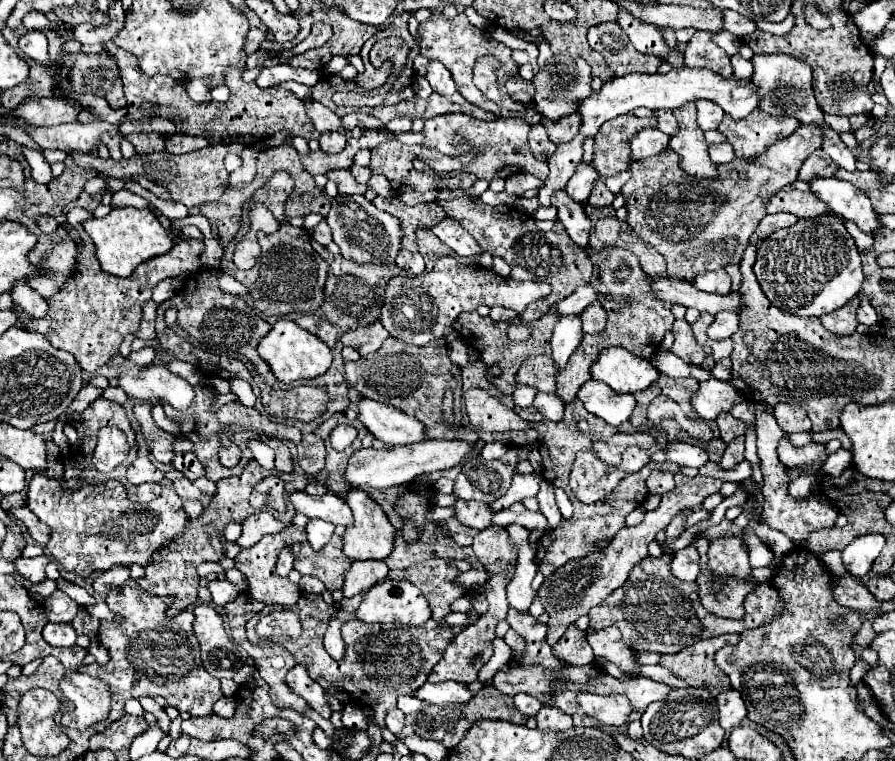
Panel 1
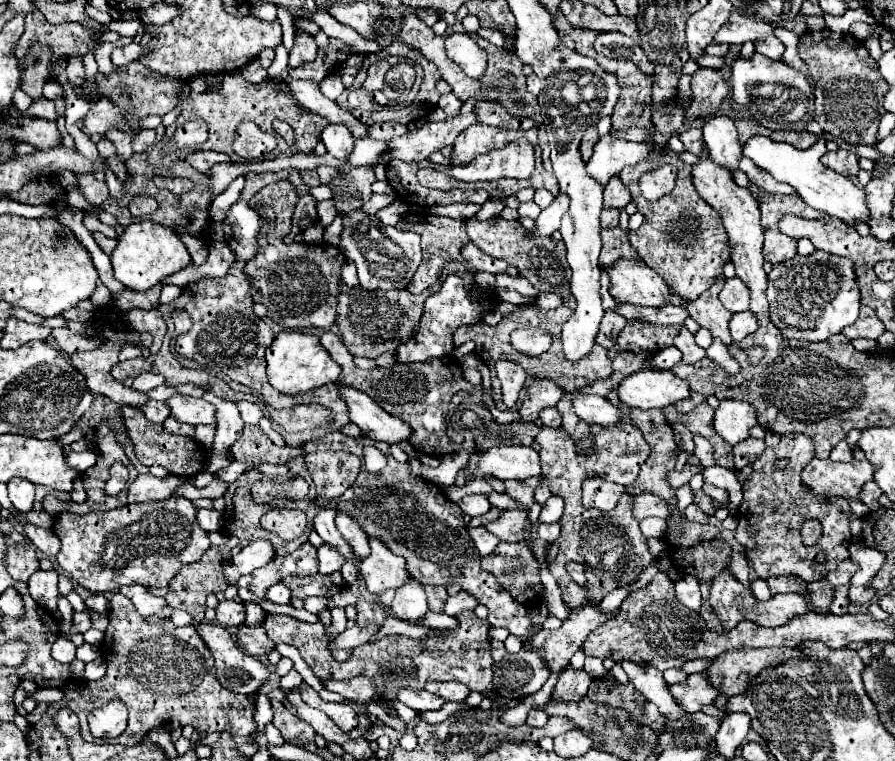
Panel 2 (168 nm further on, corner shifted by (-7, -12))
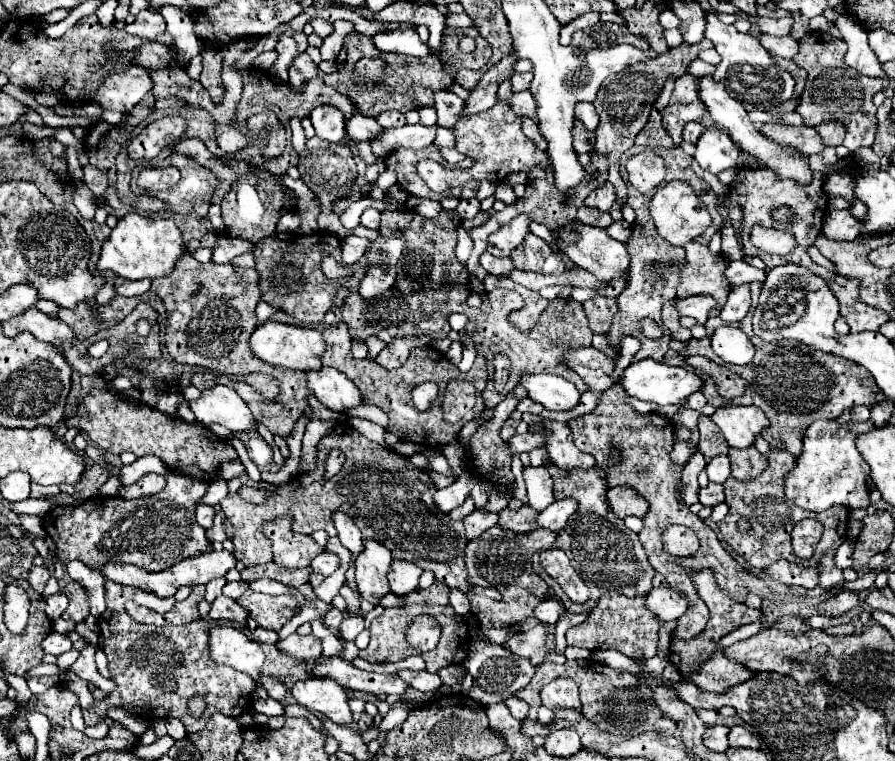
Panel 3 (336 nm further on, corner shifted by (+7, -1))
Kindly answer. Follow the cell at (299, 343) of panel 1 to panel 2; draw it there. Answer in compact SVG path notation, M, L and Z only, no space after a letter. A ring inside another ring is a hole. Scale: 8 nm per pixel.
M298 331L278 333L272 345L266 349L266 363L268 363L270 385L288 395L298 395L298 393L306 393L326 383L336 383L342 371L340 365L332 361L328 351L324 351L316 335L306 335Z

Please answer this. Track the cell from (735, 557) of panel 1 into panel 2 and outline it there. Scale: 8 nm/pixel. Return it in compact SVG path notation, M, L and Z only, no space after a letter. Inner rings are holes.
M720 573L712 585L710 585L710 605L714 607L714 613L722 621L724 631L730 631L736 627L740 621L748 619L754 621L760 627L777 627L783 625L796 615L802 615L809 612L806 599L803 595L795 593L774 595L770 601L758 601L738 579L734 579L730 573Z

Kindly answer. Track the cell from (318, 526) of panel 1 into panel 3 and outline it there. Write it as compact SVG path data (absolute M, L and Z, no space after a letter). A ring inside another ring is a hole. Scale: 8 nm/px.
M324 550L324 552L320 552L320 554L310 562L310 566L314 568L314 572L320 572L320 574L324 574L324 576L330 576L334 570L338 570L340 562L338 562L338 556L336 556L334 552Z

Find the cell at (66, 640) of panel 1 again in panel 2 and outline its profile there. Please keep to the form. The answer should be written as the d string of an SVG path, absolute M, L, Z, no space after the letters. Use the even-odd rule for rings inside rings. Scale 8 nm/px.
M58 637L52 645L52 657L60 663L72 663L76 659L76 645L66 637Z

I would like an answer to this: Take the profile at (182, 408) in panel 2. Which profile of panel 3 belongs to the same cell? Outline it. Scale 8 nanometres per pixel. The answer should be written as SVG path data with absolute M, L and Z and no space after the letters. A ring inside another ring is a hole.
M216 384L214 388L204 390L198 400L188 402L188 406L194 412L196 422L200 422L204 426L210 426L216 422L232 432L256 430L256 420L254 420L250 408L228 386Z

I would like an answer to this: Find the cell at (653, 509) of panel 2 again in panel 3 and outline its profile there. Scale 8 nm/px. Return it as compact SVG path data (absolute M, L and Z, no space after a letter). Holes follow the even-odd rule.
M616 486L608 490L610 508L618 518L644 516L648 512L648 502L630 486Z

